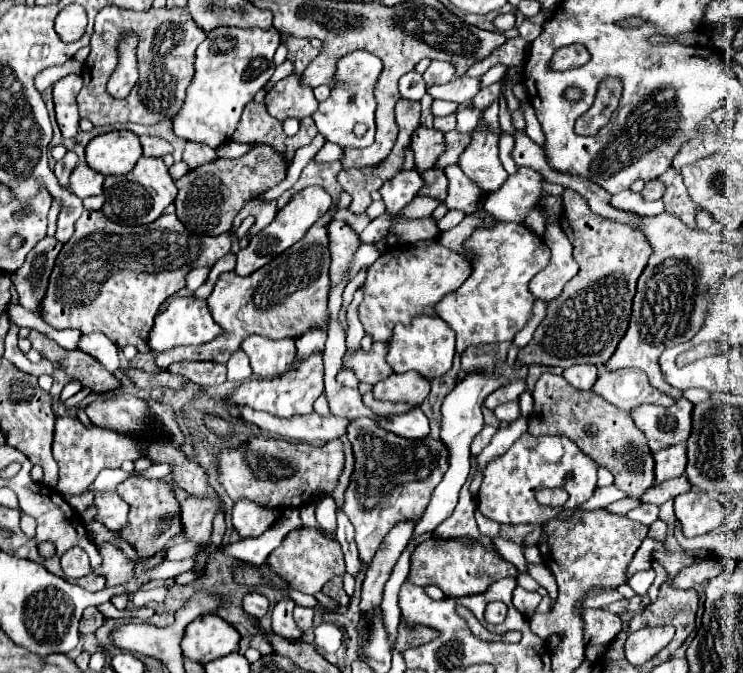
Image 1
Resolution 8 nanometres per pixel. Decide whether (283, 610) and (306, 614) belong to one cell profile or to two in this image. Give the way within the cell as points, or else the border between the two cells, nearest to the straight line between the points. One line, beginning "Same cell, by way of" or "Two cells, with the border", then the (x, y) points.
Two cells, with the border (296, 606), (296, 608), (294, 609), (294, 619), (297, 623), (297, 626), (300, 626), (301, 630), (304, 631)

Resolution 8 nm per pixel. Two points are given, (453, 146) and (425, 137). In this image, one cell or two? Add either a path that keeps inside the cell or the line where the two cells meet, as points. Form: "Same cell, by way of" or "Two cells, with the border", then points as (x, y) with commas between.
Two cells, with the border (435, 167), (435, 164), (437, 163), (439, 156), (441, 156), (442, 151), (444, 150), (444, 133)

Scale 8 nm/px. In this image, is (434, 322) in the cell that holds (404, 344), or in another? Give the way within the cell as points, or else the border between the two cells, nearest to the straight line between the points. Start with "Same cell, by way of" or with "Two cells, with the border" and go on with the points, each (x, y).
Same cell, by way of (422, 339)

